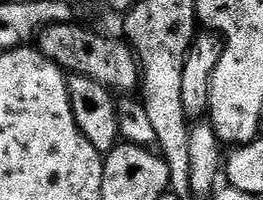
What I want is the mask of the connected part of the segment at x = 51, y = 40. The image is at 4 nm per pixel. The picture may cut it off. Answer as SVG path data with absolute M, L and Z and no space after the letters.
M71 21L57 23L44 29L37 37L39 52L46 55L60 69L68 74L93 79L101 83L106 89L119 95L131 95L140 88L141 74L139 72L139 58L126 40L106 37L103 33L94 33L83 25L75 25Z

